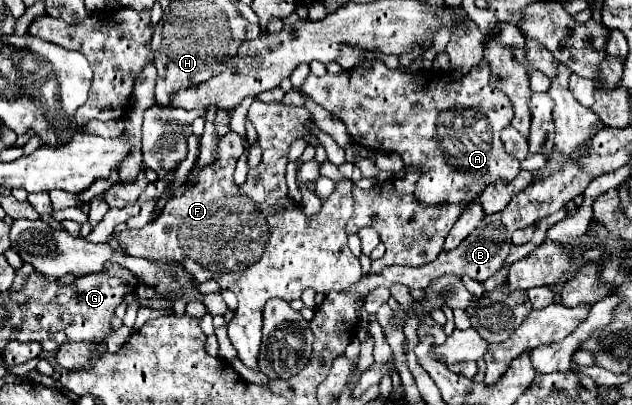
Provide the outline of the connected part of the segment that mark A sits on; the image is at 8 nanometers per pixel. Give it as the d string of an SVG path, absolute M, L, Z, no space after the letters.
M373 63L373 69L365 75L357 71L345 71L339 75L309 75L301 91L317 105L325 107L331 115L339 117L351 135L351 139L373 151L395 151L403 157L407 169L421 173L419 185L415 185L415 199L421 205L447 205L447 203L471 203L495 181L513 181L521 171L521 161L509 155L501 143L501 129L511 123L513 107L509 97L489 87L489 67L485 63L475 65L463 79L455 81L449 75L405 75L401 71L387 69L383 63Z

